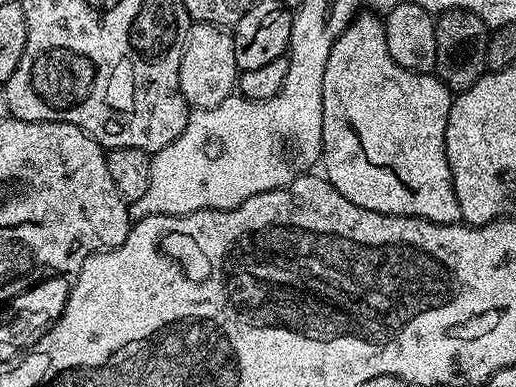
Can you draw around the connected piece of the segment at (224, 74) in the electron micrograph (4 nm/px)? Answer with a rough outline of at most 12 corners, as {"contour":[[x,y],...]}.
{"contour":[[189,24],[178,83],[192,109],[238,85],[232,33]]}

